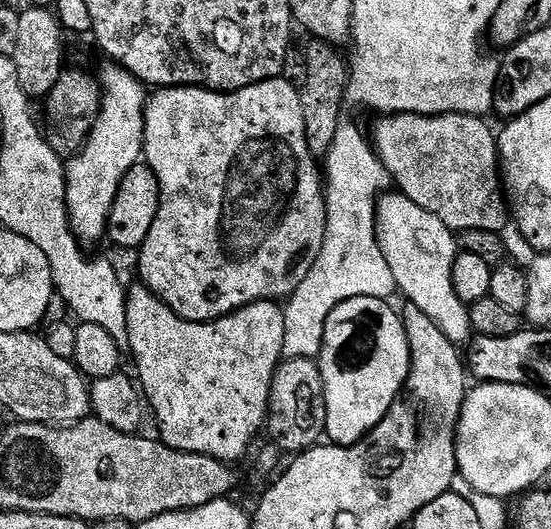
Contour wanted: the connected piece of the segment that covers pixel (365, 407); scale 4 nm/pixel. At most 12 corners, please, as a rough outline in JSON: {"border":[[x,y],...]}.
{"border":[[339,303],[319,364],[325,437],[368,438],[409,377],[400,312]]}

